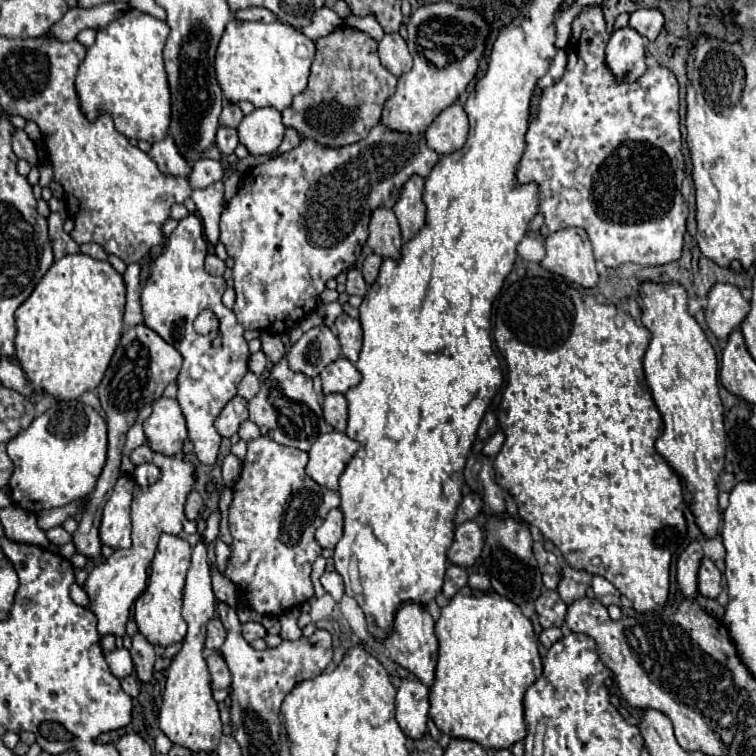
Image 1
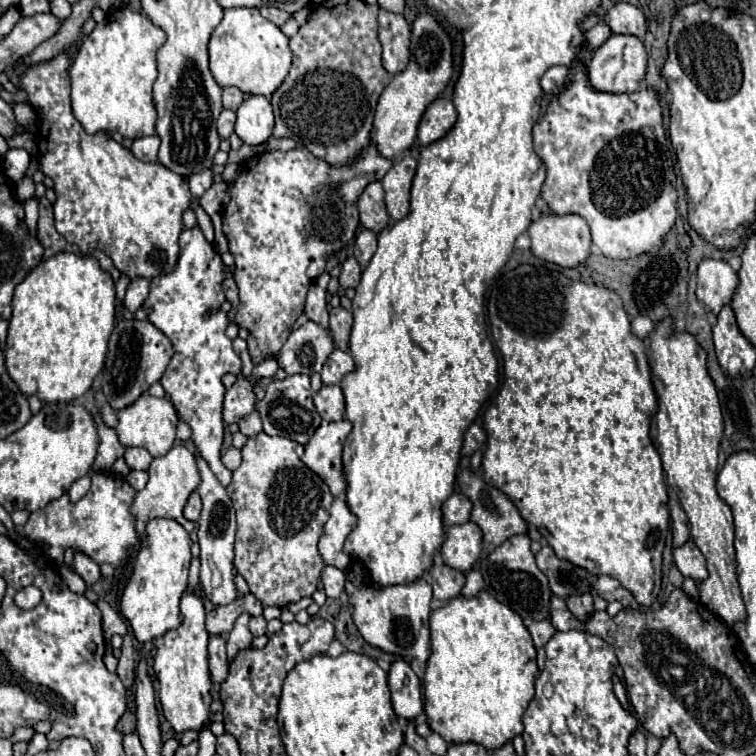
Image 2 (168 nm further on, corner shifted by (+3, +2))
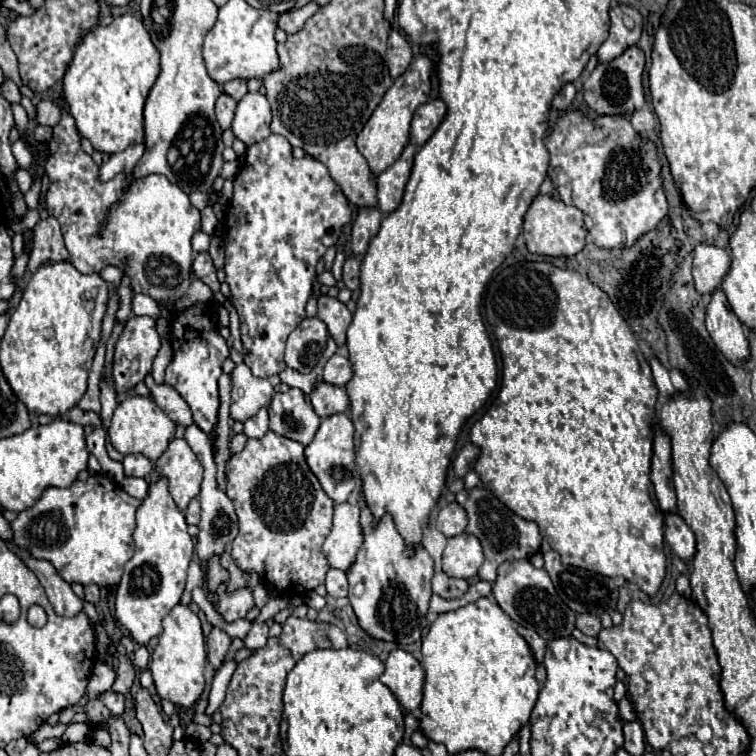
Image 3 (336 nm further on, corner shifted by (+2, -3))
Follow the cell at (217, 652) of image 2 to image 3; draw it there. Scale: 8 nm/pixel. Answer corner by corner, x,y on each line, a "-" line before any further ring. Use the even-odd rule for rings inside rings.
212,628
210,636
208,636
208,662
214,670
218,670
230,650
230,644
232,644
232,638
220,630
220,628

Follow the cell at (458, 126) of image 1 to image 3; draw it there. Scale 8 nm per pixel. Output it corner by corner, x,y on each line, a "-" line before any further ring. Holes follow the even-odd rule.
440,98
428,100
420,108
416,108
410,126
410,142
416,148
420,148
434,134
434,130
440,126
444,116
446,116
446,104

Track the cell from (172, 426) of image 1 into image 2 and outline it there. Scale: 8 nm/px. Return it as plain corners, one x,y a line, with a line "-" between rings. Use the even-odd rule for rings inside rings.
143,393
133,405
121,409
117,413
119,425
117,425
117,435
119,441
125,447
143,447
147,449
153,457
163,457
175,443
175,429
179,423
179,415
173,409
173,403
169,399
155,399
147,393

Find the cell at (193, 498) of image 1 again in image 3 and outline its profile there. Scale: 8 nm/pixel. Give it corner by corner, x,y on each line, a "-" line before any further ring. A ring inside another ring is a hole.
194,498
190,504
188,504
188,508
186,508
186,522
188,524
198,524
200,522
200,502

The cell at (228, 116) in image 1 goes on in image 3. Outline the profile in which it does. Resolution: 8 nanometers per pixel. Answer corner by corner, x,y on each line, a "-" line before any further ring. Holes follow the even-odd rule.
234,78
234,80
226,82
222,88
224,88
224,92
230,94
234,100
240,100
240,98
248,92
248,88
246,88
246,80
244,80
244,78

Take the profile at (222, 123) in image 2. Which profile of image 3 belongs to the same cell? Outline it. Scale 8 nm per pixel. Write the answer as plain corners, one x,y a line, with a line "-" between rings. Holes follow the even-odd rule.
222,92
220,98
216,100
216,118
218,118
218,124
220,124
222,130
230,128
234,112
236,112
236,100

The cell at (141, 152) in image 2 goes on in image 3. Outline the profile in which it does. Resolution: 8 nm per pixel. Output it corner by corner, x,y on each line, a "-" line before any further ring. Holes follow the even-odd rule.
134,144
134,146
126,148
124,152
110,156
110,160
100,166
100,182
106,182
106,180
114,178
116,174
128,174
134,168
134,164
140,160
144,150
146,150
144,144

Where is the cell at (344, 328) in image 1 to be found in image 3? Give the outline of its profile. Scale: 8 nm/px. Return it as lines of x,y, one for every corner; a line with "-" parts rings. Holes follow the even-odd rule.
318,296
318,318
326,322
330,336
342,348
346,344
346,328
352,322
352,312
338,298

